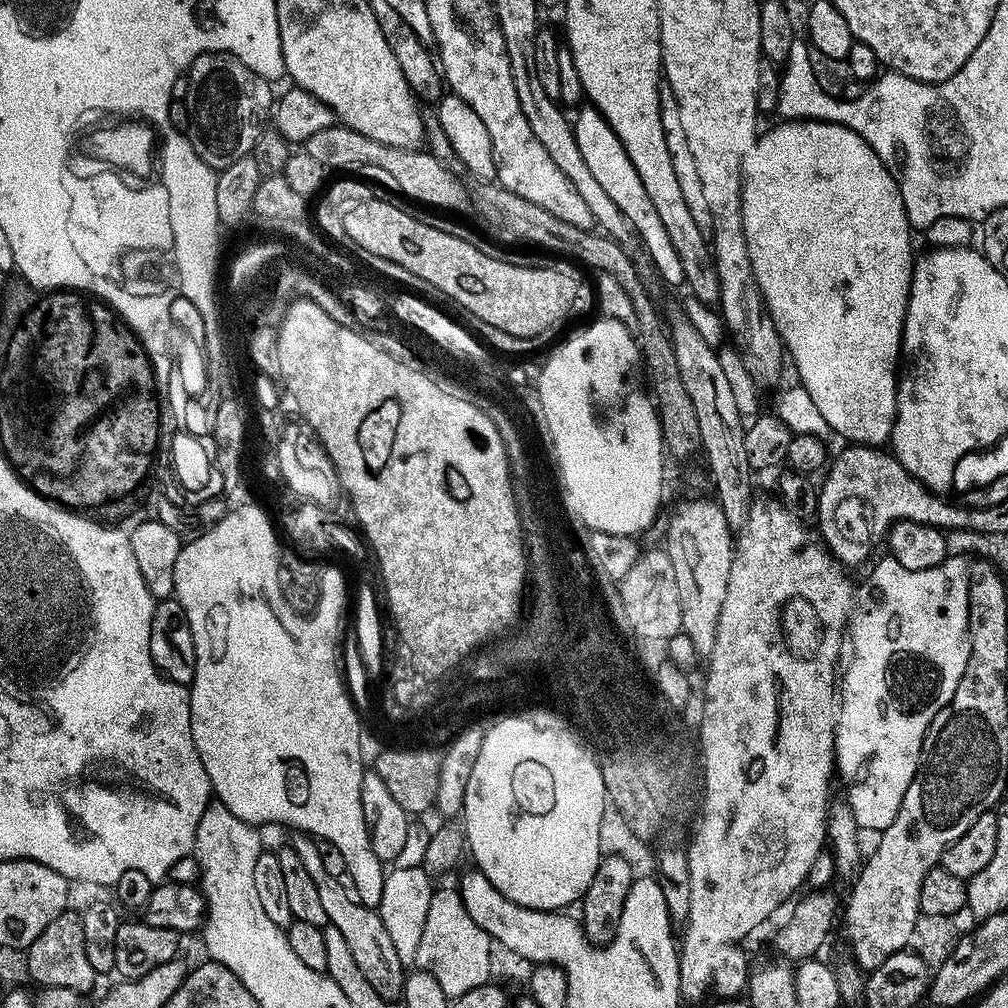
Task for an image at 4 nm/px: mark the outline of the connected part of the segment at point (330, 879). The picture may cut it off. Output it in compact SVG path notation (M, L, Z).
M322 874L316 883L318 886L318 898L326 909L329 921L338 926L346 934L346 942L350 942L350 951L358 961L362 974L370 981L370 986L378 990L382 999L389 1002L399 1001L404 990L405 965L400 963L398 950L394 950L390 943L390 934L386 934L386 926L382 926L382 918L379 911L366 907L359 899L350 895L349 889L340 885L341 881L330 874Z

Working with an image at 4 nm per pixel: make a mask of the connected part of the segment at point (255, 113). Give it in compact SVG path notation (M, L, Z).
M204 52L196 56L194 62L188 67L186 84L188 80L188 96L186 103L189 114L189 126L186 135L191 140L198 158L206 162L214 170L219 170L238 162L238 158L251 156L252 148L258 142L260 133L265 131L267 122L274 112L273 85L262 79L250 66L246 66L231 52Z

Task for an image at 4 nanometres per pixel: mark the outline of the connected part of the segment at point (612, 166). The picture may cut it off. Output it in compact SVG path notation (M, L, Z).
M581 107L575 116L574 131L578 150L582 153L582 162L586 162L590 174L594 174L594 179L601 184L602 190L606 190L608 197L618 202L618 210L622 210L622 214L631 222L632 229L636 232L642 248L644 244L645 250L648 251L657 274L670 287L681 287L684 284L684 271L682 262L678 259L678 250L674 250L674 242L670 242L670 234L666 234L666 226L662 226L662 218L658 218L658 210L654 210L654 202L650 202L646 195L642 178L638 170L634 170L634 162L630 162L618 134L614 134L614 130L597 108Z

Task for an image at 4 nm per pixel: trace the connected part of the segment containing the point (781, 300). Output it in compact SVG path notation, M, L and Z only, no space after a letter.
M790 120L780 122L777 128L761 135L750 155L744 162L744 174L740 185L740 213L746 246L750 254L750 266L754 270L754 278L760 287L764 299L764 307L772 315L772 321L780 339L784 341L790 364L796 367L800 375L799 383L814 398L814 406L818 406L818 414L826 418L829 429L833 433L845 436L845 441L869 446L884 446L889 443L894 418L896 417L896 382L900 363L900 339L906 318L908 291L912 281L912 235L914 229L908 222L906 206L902 202L902 194L898 190L896 180L886 170L886 166L874 154L872 147L854 130L841 124L828 124L824 120Z

